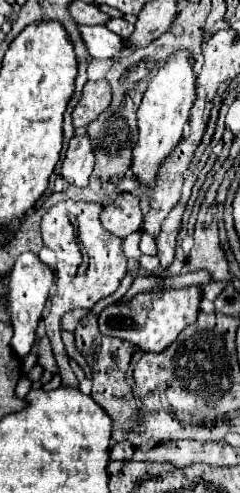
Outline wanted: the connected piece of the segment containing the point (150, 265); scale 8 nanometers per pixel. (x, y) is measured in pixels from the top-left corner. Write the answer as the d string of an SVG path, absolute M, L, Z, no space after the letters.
M141 255L139 265L145 273L155 273L159 269L159 259L155 255Z

